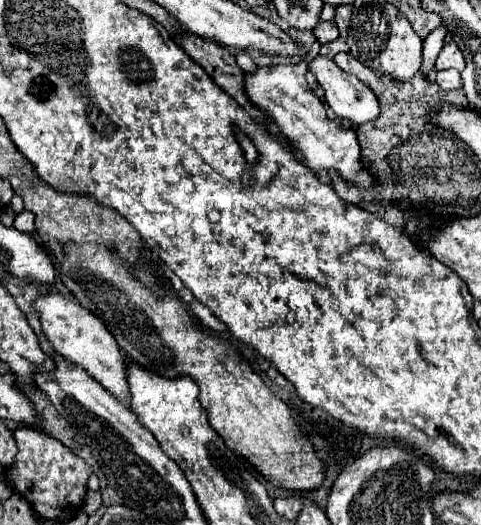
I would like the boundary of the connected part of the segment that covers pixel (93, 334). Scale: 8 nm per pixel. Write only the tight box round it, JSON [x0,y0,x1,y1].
[35,294,131,400]

